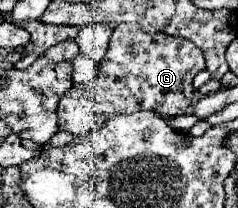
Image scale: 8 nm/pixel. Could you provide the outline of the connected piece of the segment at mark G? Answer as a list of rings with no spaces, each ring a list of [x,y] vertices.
[[[122,23],[112,31],[108,51],[92,83],[74,85],[58,105],[58,127],[72,135],[98,131],[110,117],[154,111],[162,119],[184,115],[194,99],[192,79],[204,69],[202,51],[182,37],[148,35],[138,23]]]

